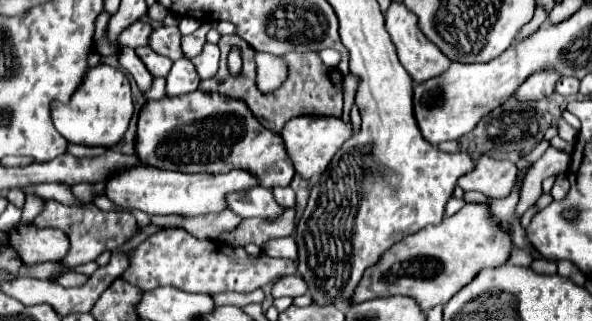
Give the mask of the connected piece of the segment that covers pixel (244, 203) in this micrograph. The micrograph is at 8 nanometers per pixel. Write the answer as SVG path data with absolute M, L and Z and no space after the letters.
M253 187L253 191L245 191L241 195L229 195L229 209L239 217L267 217L273 219L283 213L273 199L273 193L263 187Z

